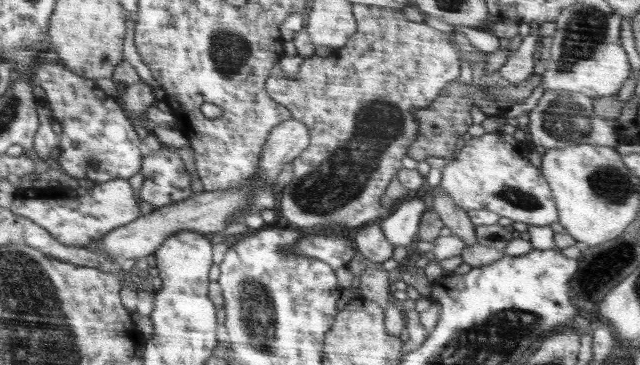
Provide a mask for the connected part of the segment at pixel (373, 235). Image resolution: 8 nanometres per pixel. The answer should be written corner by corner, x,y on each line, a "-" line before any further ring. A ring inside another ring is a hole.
369,225
356,233
355,246
370,266
392,257
393,247
386,241
381,225

